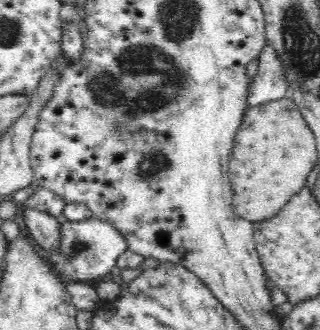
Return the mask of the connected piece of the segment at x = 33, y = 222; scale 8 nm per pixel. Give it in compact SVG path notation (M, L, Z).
M34 207L21 208L21 220L25 222L25 228L36 245L43 249L56 249L60 245L61 223L56 217L47 211L42 211Z

